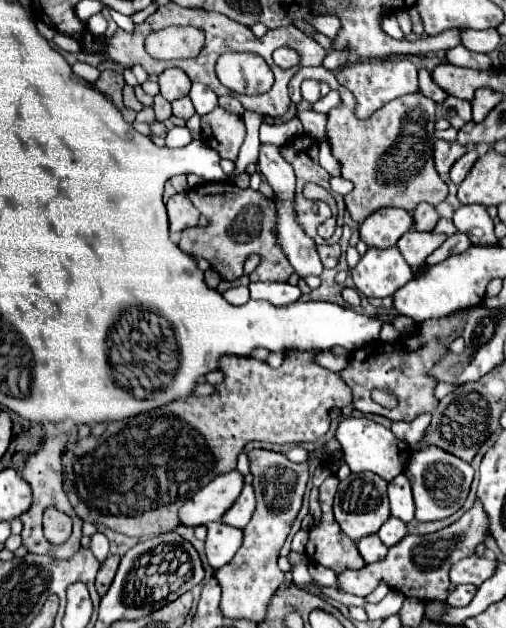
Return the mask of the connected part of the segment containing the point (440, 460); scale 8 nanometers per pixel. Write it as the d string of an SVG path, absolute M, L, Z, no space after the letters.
M425 446L423 450L415 450L405 464L405 474L409 476L409 482L413 488L415 518L419 522L443 520L443 518L455 514L463 506L463 502L469 494L471 480L473 480L471 464L441 450L439 446Z

